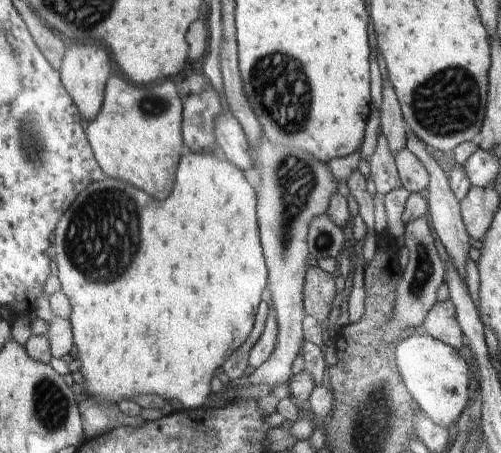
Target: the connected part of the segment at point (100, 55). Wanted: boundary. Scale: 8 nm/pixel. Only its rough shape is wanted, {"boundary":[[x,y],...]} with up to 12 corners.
{"boundary":[[72,45],[62,85],[87,121],[102,109],[112,65],[104,45]]}

